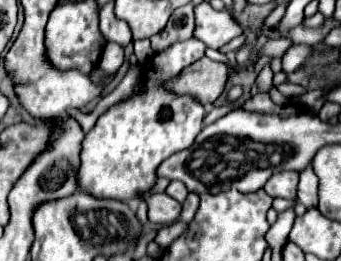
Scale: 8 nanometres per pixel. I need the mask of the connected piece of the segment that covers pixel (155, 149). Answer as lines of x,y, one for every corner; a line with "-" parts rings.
192,37
180,45
152,55
152,59
144,65
146,89
130,97
130,101
112,105
98,117
92,131
84,137
80,165
76,171
78,191
118,201
134,201
140,195
150,193
158,179
158,165
176,151
188,149
194,143
194,137
202,129
202,119
206,115
204,107
196,99
168,93
162,89
162,83
178,75
190,63
202,59
204,51
206,45

